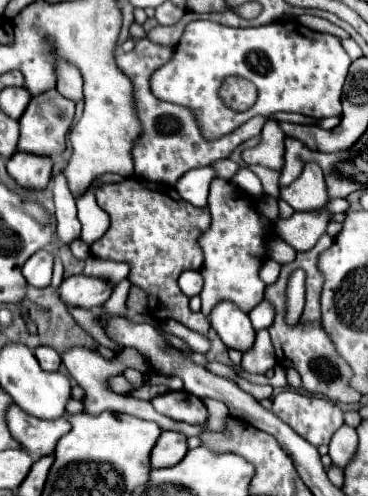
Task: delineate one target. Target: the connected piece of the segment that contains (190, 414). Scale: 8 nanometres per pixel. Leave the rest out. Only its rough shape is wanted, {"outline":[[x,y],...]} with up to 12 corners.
{"outline":[[186,391],[152,399],[158,413],[174,421],[202,425],[208,411]]}

